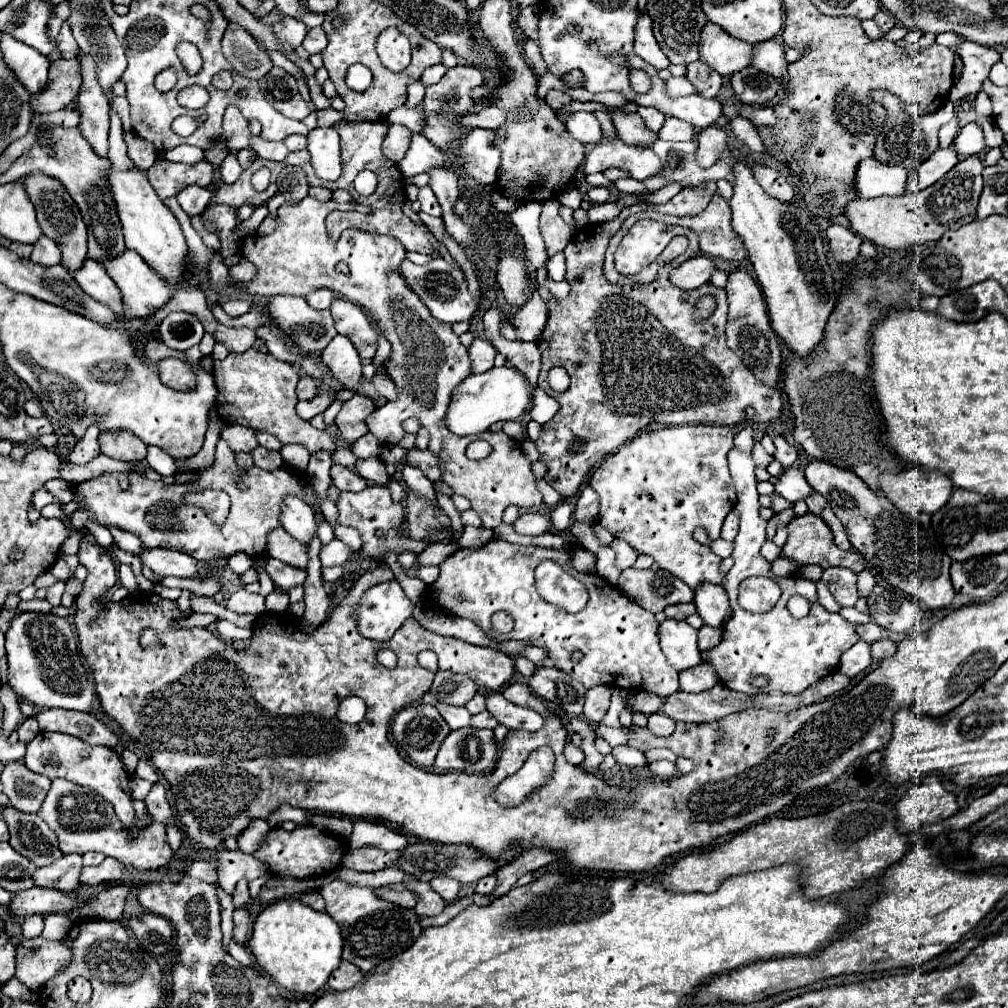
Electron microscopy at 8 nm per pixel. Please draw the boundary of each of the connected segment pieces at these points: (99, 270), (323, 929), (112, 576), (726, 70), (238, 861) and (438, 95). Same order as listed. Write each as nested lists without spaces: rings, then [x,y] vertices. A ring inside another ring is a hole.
[[[86,259],[82,263],[82,267],[78,271],[72,271],[70,275],[84,289],[84,293],[88,293],[96,301],[108,305],[114,313],[122,315],[120,291],[116,287],[116,283],[110,279],[110,275],[106,273],[106,269],[102,267],[102,263]]]
[[[282,899],[266,907],[256,917],[250,939],[250,953],[258,967],[286,991],[302,995],[314,995],[326,985],[330,973],[342,961],[342,947],[344,941],[338,923],[328,913],[314,911],[298,899]]]
[[[82,539],[78,557],[80,557],[80,563],[88,569],[88,577],[76,601],[102,601],[106,591],[114,587],[118,581],[112,557],[104,547],[90,543],[88,539]]]
[[[706,23],[700,35],[700,61],[720,75],[734,75],[750,65],[752,45],[730,37],[722,27]]]
[[[220,847],[214,853],[214,861],[218,865],[218,881],[226,893],[232,893],[240,879],[250,879],[248,875],[258,878],[270,874],[266,863],[262,863],[262,861],[254,859],[252,855],[246,855],[238,849],[230,851],[226,847]]]
[[[452,67],[448,69],[448,73],[436,83],[426,87],[426,97],[422,101],[424,109],[426,109],[426,127],[422,131],[424,137],[428,137],[428,141],[432,141],[432,145],[436,145],[438,149],[448,149],[452,147],[460,137],[462,137],[462,127],[456,125],[456,119],[464,113],[472,111],[472,97],[470,91],[478,85],[484,83],[484,75],[480,69],[470,67]]]

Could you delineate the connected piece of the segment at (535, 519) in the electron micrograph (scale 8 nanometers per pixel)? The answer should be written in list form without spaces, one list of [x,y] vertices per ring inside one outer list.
[[[522,513],[514,523],[512,523],[514,531],[518,535],[542,535],[548,531],[552,531],[552,523],[550,519],[546,519],[544,515],[540,513]]]

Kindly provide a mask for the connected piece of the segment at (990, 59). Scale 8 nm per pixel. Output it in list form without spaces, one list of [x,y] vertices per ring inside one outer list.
[[[962,41],[958,53],[964,61],[964,71],[958,83],[954,83],[950,91],[950,101],[960,101],[966,95],[976,95],[990,73],[992,65],[1000,61],[1000,53],[992,47],[984,47],[972,41]]]

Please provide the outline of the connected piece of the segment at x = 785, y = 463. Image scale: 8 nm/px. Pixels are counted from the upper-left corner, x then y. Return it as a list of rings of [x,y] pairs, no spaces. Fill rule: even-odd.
[[[770,429],[770,437],[774,439],[774,445],[776,445],[774,459],[780,461],[780,465],[782,465],[784,469],[792,467],[792,463],[798,459],[798,451],[796,451],[796,447],[792,447],[792,445],[790,445],[778,431],[774,431],[774,429]]]

